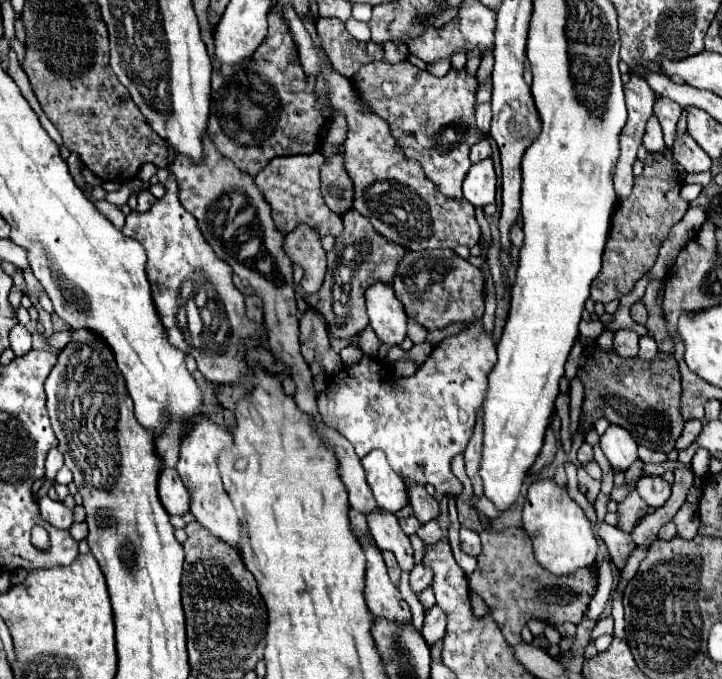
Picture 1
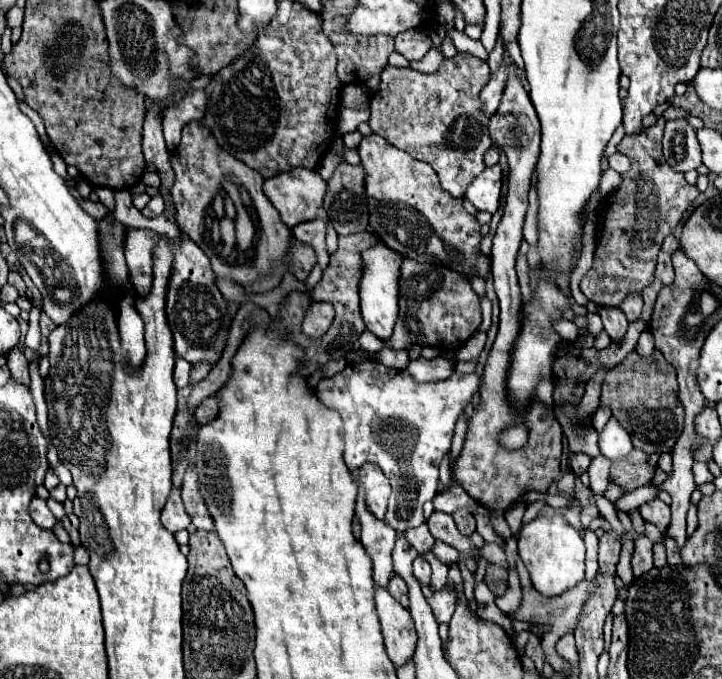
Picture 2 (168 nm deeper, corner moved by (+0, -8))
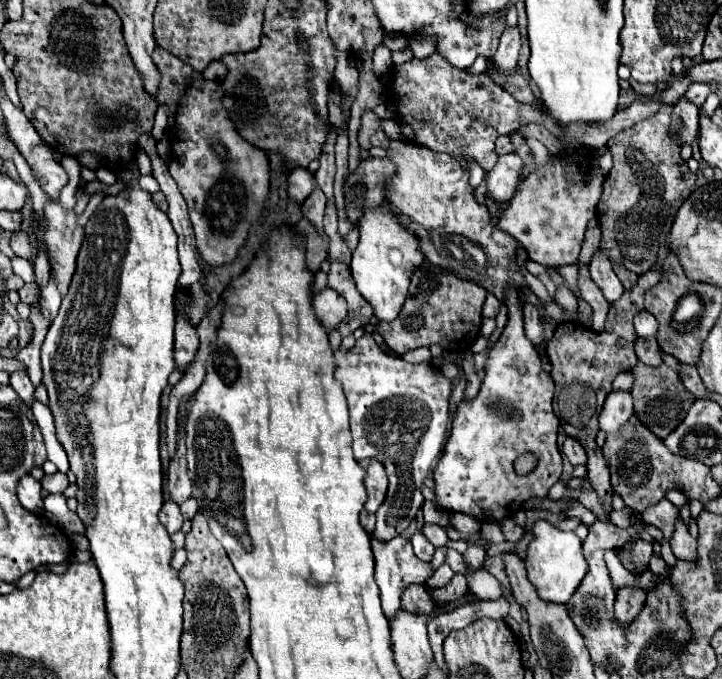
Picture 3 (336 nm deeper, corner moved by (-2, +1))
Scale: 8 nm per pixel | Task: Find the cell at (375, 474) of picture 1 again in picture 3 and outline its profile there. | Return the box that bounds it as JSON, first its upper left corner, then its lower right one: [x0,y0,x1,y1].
[365,460,387,512]

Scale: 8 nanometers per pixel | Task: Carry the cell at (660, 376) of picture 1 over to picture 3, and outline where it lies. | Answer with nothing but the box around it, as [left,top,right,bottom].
[631,364,695,440]

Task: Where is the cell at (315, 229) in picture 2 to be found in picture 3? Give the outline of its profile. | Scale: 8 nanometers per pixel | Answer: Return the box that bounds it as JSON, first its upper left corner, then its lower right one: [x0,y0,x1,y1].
[301,184,327,244]

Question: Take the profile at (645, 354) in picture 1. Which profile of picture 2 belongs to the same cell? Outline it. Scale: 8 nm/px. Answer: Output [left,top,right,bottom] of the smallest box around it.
[635,331,653,357]

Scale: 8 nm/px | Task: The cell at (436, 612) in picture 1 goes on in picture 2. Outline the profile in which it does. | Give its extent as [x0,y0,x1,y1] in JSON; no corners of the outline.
[427,589,455,623]

